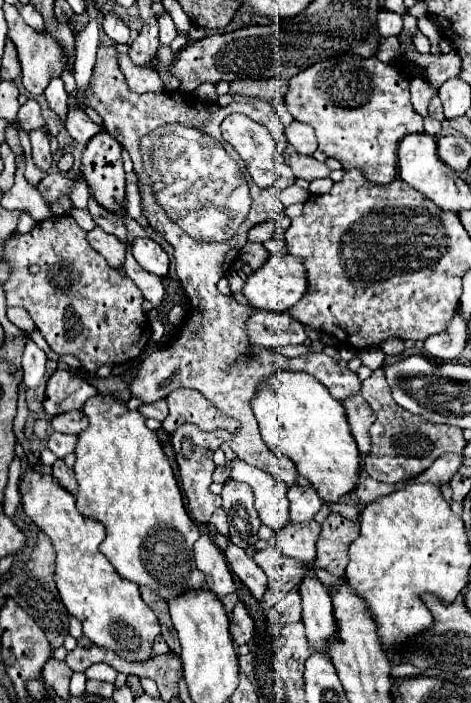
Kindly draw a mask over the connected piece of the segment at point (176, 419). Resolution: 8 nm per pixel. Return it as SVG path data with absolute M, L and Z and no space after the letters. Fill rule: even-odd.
M189 388L175 390L167 396L167 404L169 404L169 416L163 420L163 428L167 432L173 432L185 422L193 422L201 430L215 430L215 428L227 428L231 432L239 430L237 420L223 416L197 390L189 390Z

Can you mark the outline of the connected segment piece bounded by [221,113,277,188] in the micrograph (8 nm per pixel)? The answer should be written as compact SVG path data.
M234 113L223 120L221 134L223 140L229 142L241 156L253 182L259 188L269 188L277 180L273 168L275 140L267 128L243 114Z

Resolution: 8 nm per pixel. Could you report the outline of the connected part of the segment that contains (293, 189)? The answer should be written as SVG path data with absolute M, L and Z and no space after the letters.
M289 186L281 192L281 204L287 208L291 204L297 204L297 202L305 202L309 198L309 192L299 188L299 186Z

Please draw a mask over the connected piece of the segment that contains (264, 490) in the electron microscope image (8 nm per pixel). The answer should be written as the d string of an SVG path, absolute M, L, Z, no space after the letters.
M235 458L231 462L229 478L251 486L255 494L255 508L263 524L271 526L275 532L281 532L289 524L289 500L287 500L289 488L279 480L275 480L275 476Z

